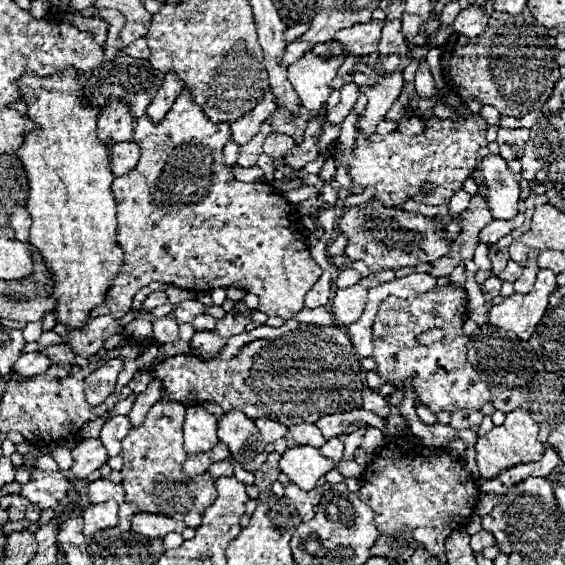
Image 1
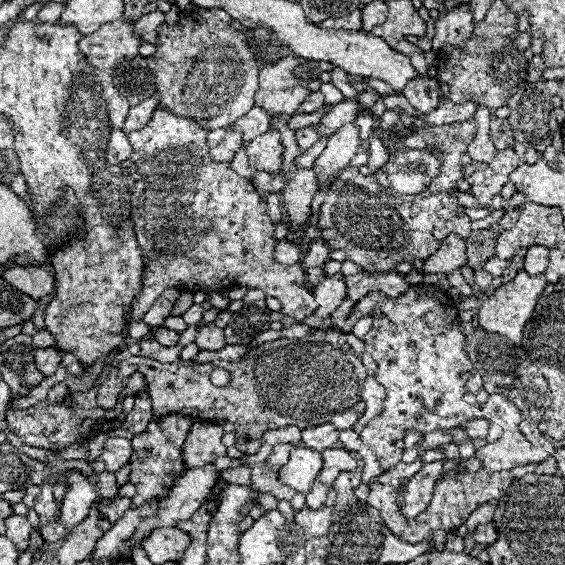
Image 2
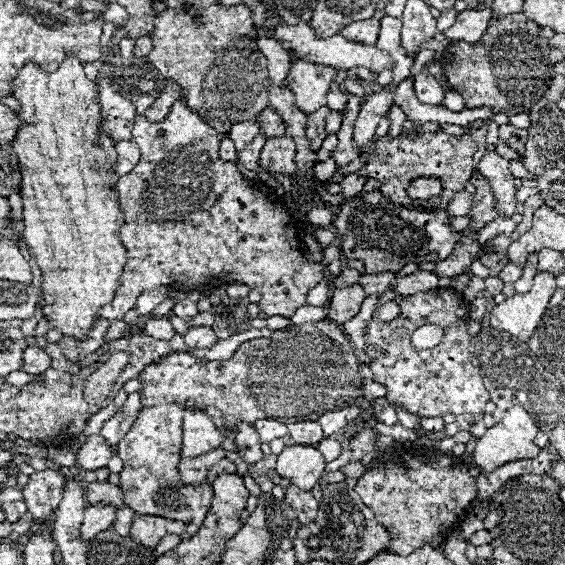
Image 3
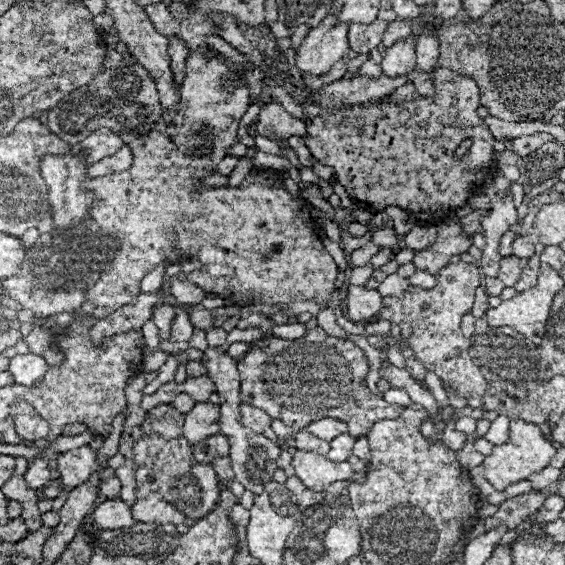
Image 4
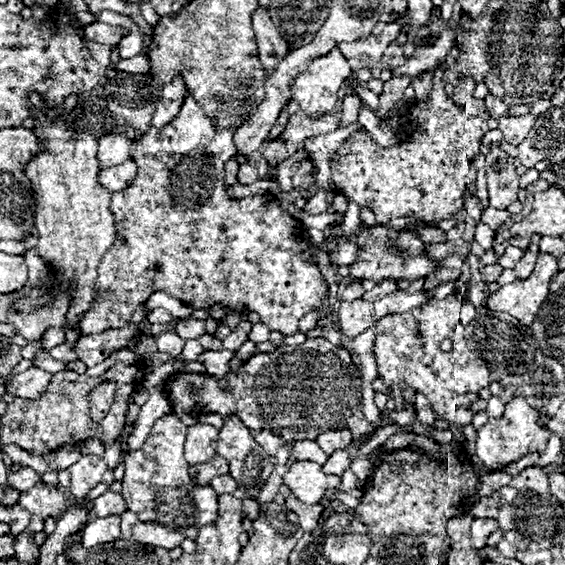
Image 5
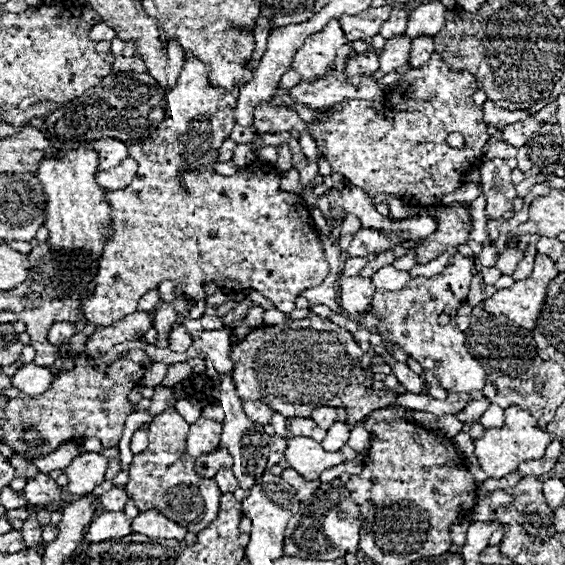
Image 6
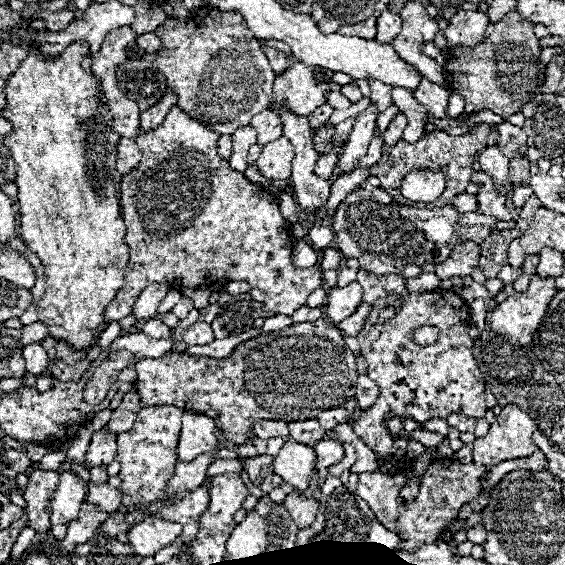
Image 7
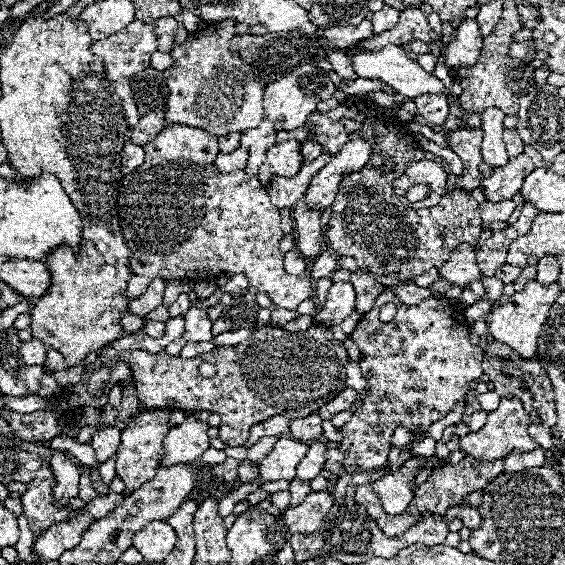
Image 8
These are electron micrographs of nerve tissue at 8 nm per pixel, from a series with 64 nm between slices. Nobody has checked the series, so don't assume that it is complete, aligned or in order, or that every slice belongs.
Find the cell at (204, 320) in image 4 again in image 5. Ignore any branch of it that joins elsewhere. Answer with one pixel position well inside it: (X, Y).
(188, 329)

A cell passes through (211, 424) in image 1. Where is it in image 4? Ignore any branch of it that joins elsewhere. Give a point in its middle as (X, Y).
(204, 421)

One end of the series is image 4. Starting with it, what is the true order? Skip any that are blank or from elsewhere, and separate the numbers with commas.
4, 6, 5, 1, 3, 7, 2, 8

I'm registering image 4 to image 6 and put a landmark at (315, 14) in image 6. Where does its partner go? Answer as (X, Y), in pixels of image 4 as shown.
(318, 25)

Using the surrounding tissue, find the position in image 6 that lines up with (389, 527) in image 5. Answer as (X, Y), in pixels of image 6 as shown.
(386, 502)

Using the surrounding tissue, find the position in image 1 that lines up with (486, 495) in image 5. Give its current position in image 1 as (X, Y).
(486, 509)

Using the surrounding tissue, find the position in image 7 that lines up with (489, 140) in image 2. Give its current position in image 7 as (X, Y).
(501, 147)

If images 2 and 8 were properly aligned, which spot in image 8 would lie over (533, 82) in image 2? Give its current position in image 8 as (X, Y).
(545, 89)

